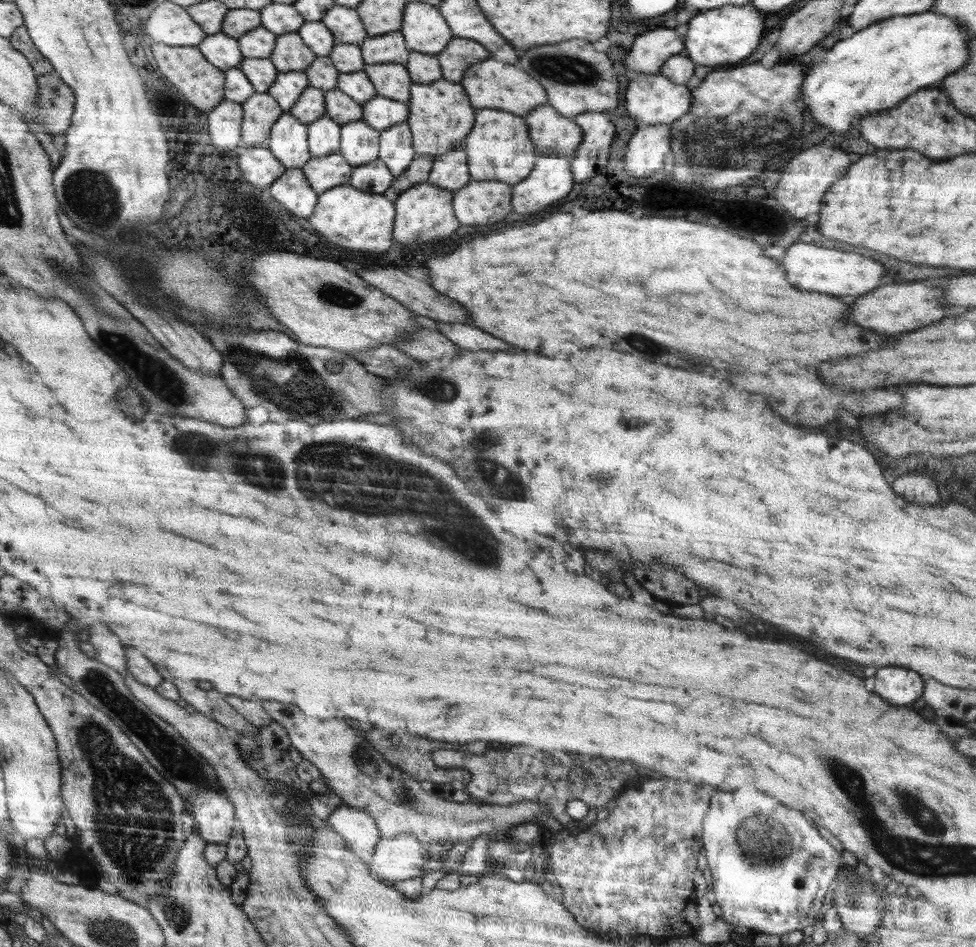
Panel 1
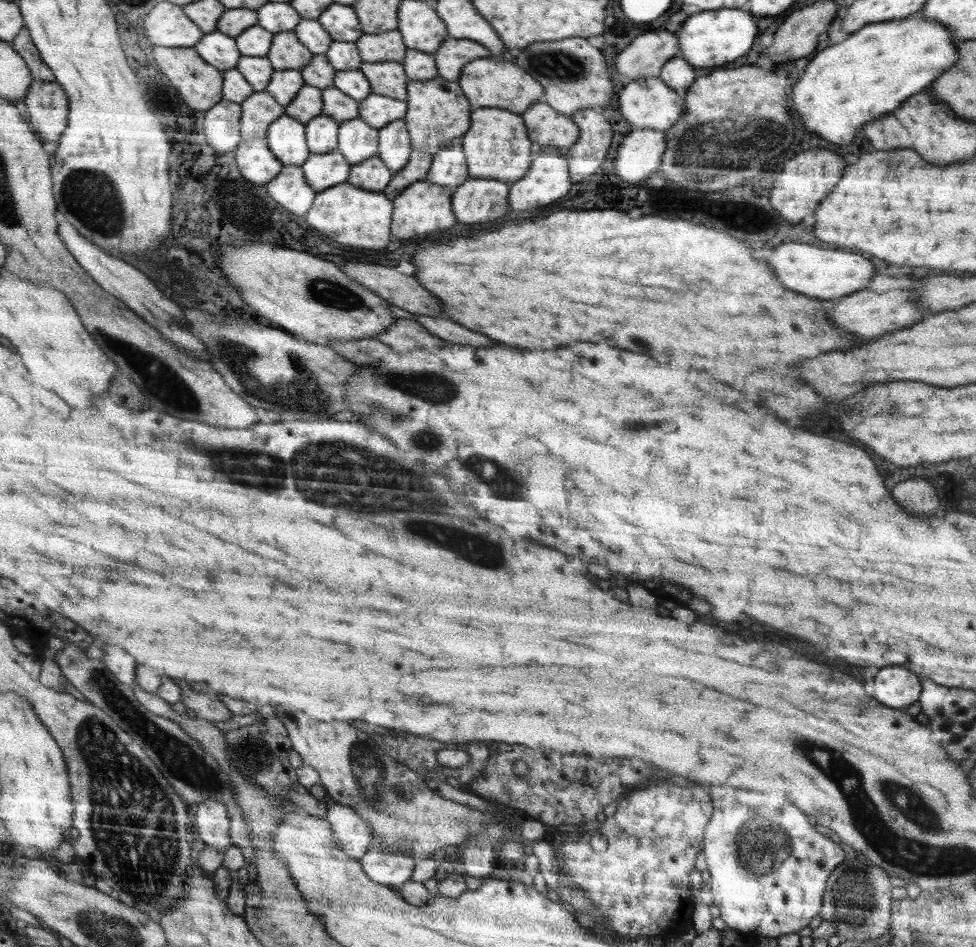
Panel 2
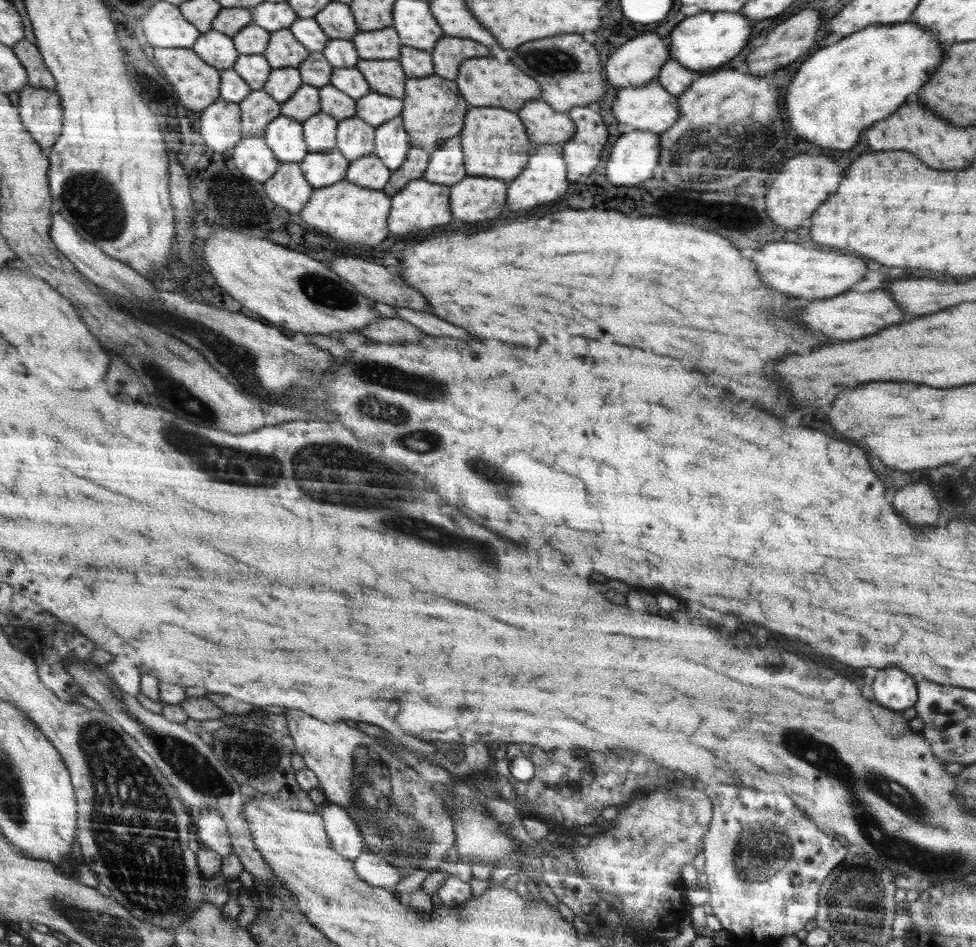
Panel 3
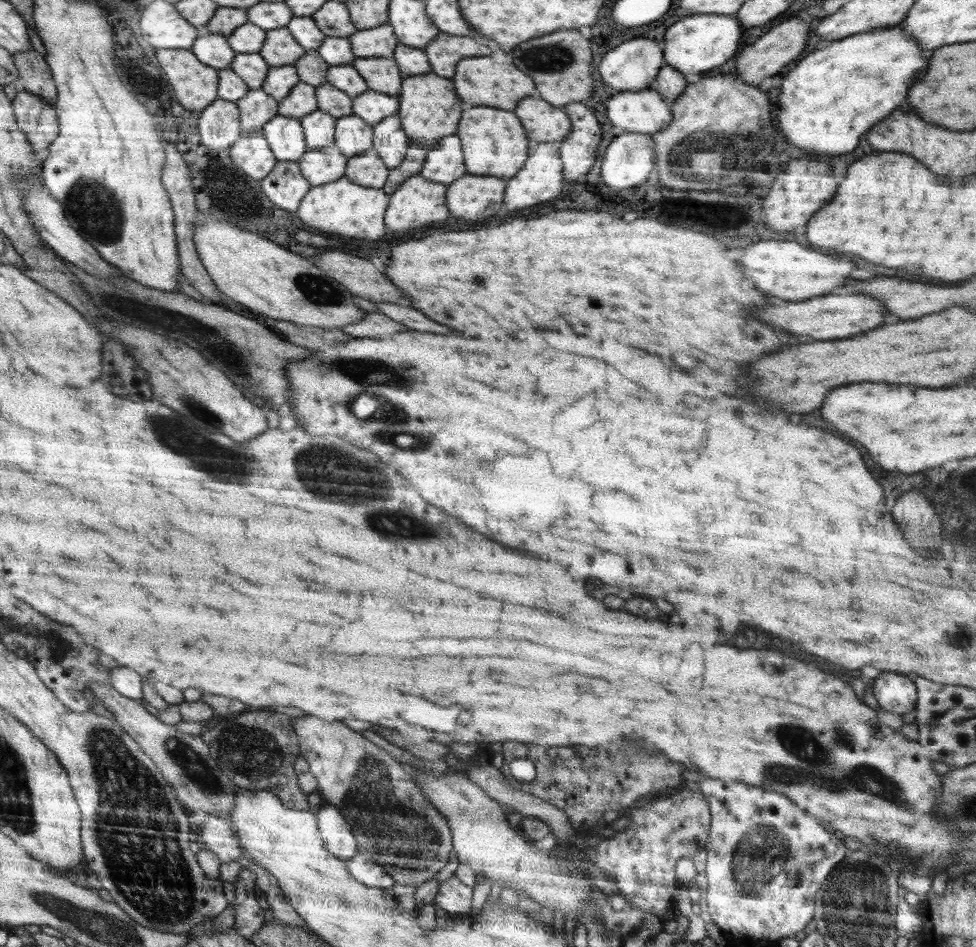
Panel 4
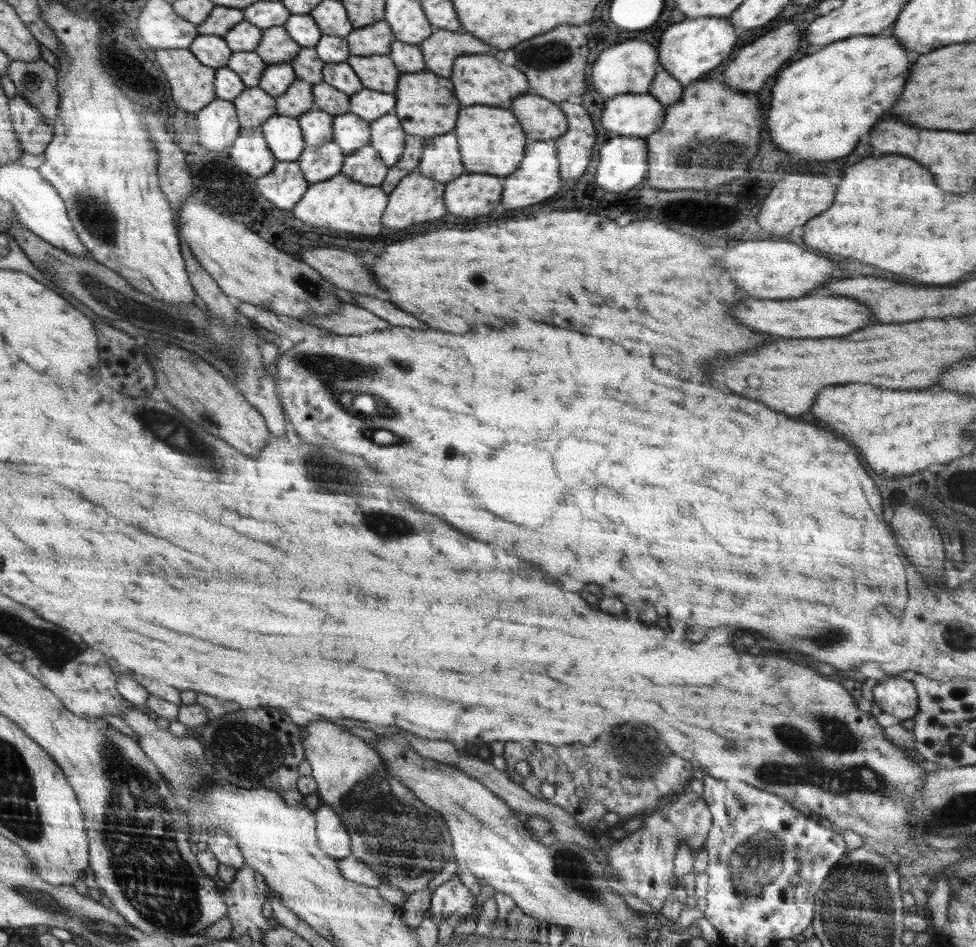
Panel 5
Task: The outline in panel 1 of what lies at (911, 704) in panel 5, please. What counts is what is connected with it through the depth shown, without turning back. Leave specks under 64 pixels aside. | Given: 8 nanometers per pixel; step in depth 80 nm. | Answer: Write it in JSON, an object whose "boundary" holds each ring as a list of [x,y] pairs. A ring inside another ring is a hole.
{"boundary":[[[880,668],[874,676],[874,692],[890,704],[910,704],[922,696],[922,678],[908,668]]]}

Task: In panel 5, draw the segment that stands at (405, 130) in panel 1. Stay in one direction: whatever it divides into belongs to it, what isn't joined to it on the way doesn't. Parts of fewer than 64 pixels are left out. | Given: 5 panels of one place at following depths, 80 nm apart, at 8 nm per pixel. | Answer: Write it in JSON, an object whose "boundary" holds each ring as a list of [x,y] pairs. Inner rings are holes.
{"boundary":[[[390,111],[371,122],[370,130],[370,145],[375,148],[388,168],[395,166],[403,156],[408,135],[404,132],[402,121],[396,111]]]}

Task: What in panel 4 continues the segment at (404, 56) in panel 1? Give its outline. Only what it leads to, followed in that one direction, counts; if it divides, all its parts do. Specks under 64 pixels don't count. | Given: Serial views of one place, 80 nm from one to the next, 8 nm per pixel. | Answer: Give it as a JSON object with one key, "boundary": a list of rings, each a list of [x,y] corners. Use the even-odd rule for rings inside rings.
{"boundary":[[[381,24],[376,28],[357,30],[349,37],[352,52],[358,58],[393,57],[395,48],[399,46],[399,39],[395,35],[392,25]]]}

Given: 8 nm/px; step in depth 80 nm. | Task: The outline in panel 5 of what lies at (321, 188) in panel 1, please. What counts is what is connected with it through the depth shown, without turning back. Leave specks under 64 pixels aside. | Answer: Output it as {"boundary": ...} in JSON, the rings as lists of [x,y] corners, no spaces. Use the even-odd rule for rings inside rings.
{"boundary":[[[328,142],[320,147],[308,147],[299,157],[297,163],[303,176],[311,183],[323,182],[342,174],[346,154],[334,142]]]}

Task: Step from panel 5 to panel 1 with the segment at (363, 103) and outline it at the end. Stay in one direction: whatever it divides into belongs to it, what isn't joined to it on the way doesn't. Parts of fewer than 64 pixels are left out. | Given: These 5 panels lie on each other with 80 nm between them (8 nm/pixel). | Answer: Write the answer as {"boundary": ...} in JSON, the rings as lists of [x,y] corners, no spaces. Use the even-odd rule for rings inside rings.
{"boundary":[[[376,95],[363,105],[362,120],[382,131],[408,119],[409,106],[404,101],[392,100],[386,96]]]}

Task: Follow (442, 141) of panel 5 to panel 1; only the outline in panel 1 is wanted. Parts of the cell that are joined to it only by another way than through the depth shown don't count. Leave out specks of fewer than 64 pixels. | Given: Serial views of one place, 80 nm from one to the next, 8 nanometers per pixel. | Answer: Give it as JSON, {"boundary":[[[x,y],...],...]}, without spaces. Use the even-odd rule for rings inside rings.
{"boundary":[[[456,147],[456,152],[452,150],[434,157],[432,171],[426,182],[449,191],[458,191],[472,181],[468,172],[466,152],[464,148]]]}

